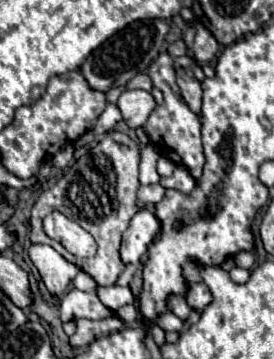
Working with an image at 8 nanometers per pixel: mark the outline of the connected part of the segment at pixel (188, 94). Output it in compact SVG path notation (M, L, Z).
M184 69L184 71L178 71L176 73L176 83L182 91L182 97L184 101L188 103L188 107L198 113L200 105L202 105L202 87L198 83L198 79L194 77L194 73L190 69Z

